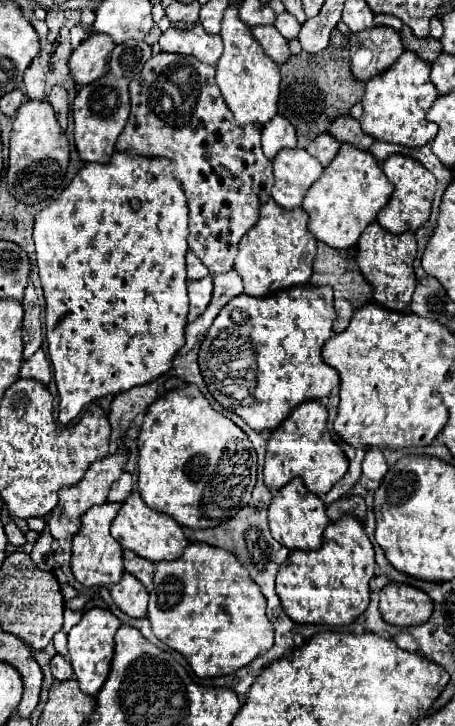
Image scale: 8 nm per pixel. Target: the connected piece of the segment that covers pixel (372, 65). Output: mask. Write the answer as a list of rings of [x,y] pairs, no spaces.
[[[374,25],[372,29],[350,35],[350,67],[360,81],[386,71],[402,53],[400,33],[392,27]]]

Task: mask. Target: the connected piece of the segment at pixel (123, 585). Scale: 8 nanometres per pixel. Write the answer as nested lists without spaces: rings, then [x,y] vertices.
[[[124,573],[120,583],[116,583],[112,587],[112,599],[126,615],[130,615],[130,617],[146,617],[148,591],[130,573]]]

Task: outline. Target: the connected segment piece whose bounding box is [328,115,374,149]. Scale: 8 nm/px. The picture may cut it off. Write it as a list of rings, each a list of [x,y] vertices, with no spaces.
[[[344,115],[344,117],[336,117],[336,121],[332,121],[330,125],[330,131],[328,131],[332,137],[336,137],[340,143],[352,143],[356,145],[358,149],[368,149],[374,139],[370,135],[366,135],[360,127],[360,123],[356,119],[352,119],[350,115]]]

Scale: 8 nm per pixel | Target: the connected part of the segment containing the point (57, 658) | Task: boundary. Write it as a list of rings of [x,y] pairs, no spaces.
[[[54,655],[52,661],[50,661],[50,667],[52,667],[52,675],[54,675],[54,679],[58,679],[58,681],[72,679],[72,675],[74,675],[74,671],[72,671],[68,659],[62,657],[62,655]]]

